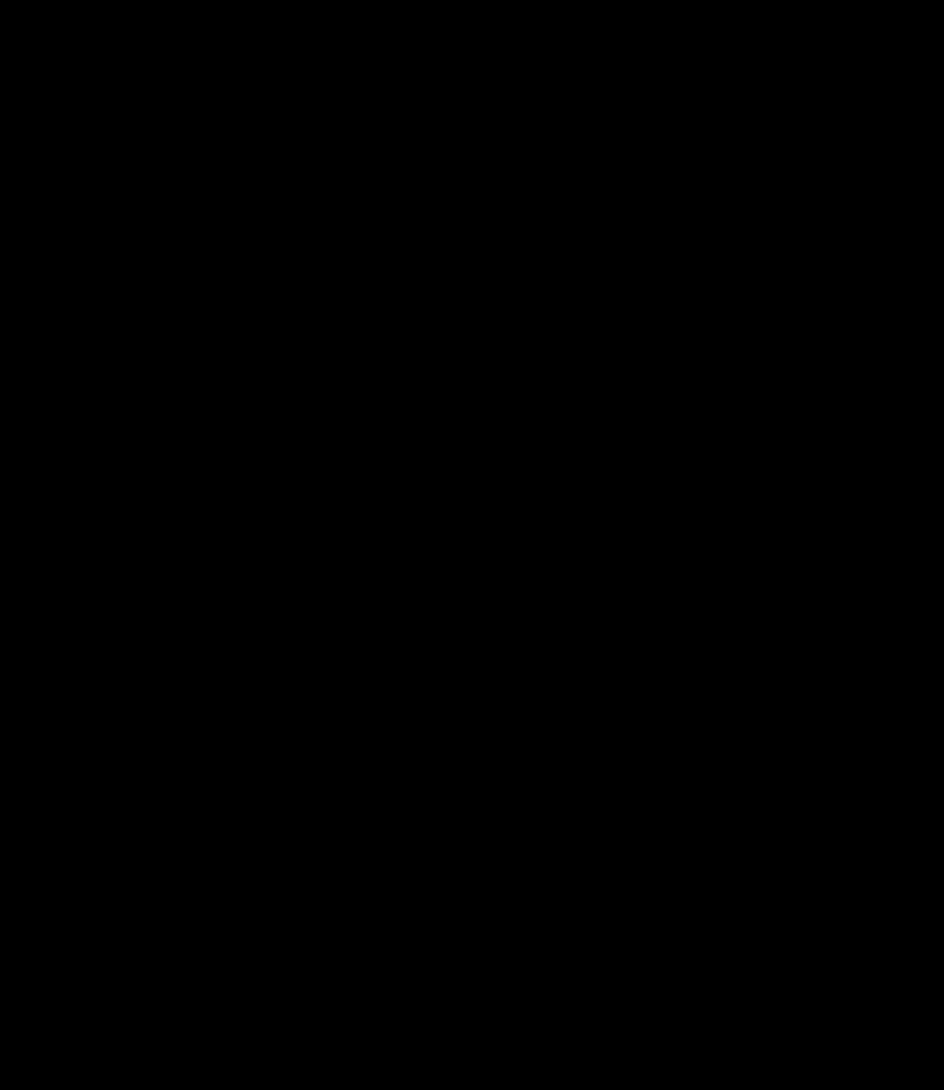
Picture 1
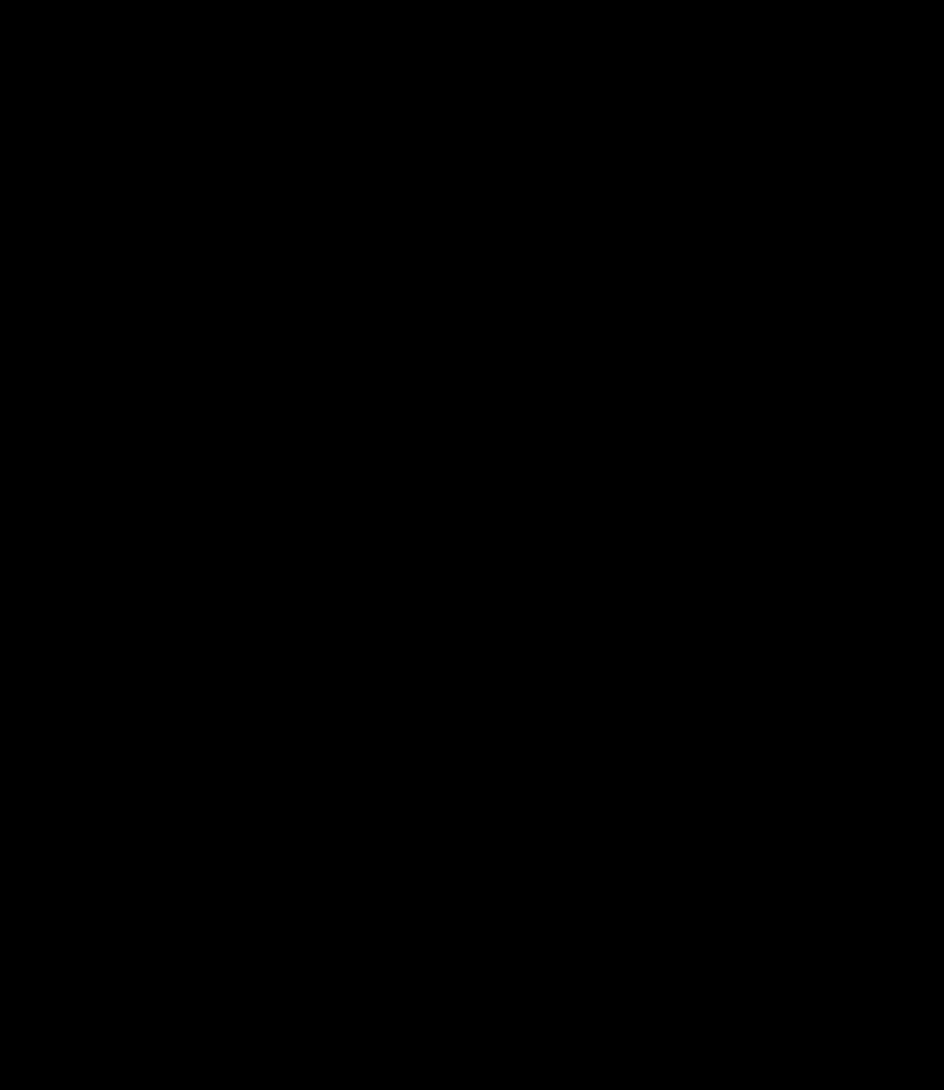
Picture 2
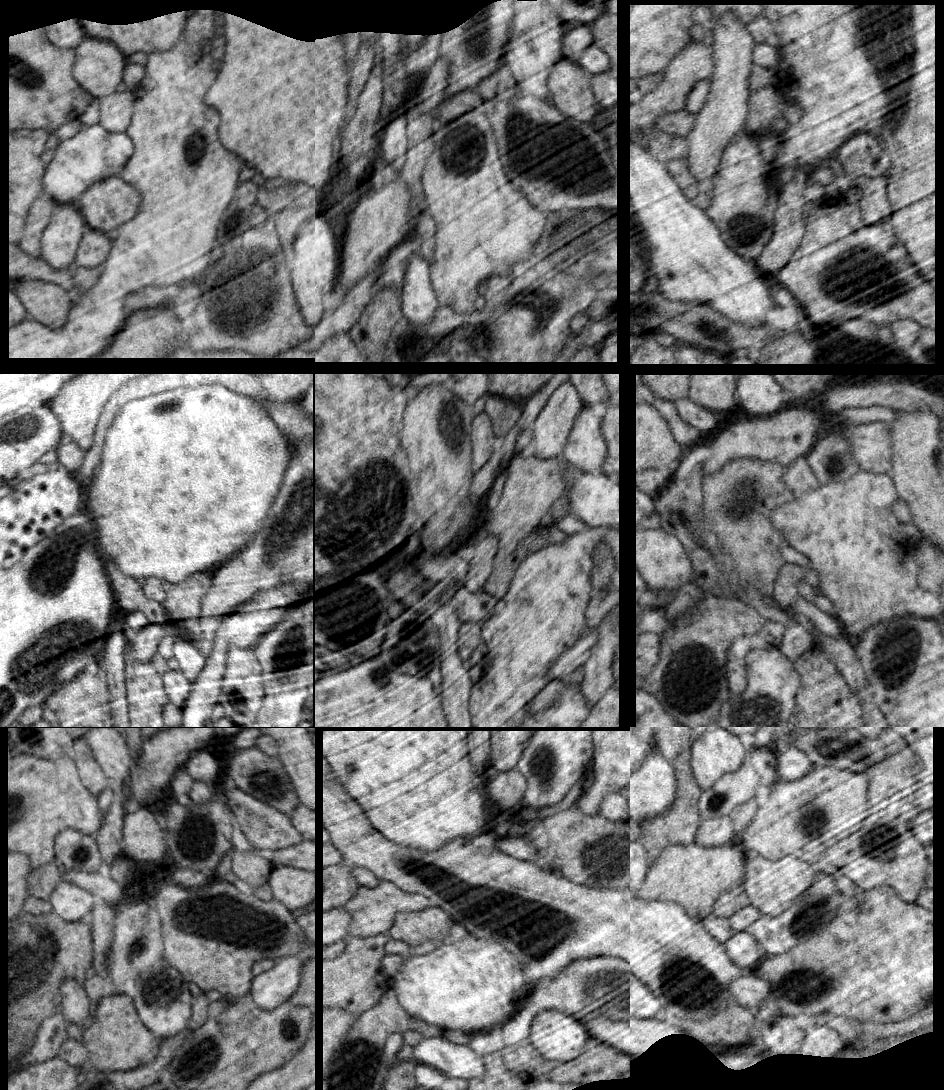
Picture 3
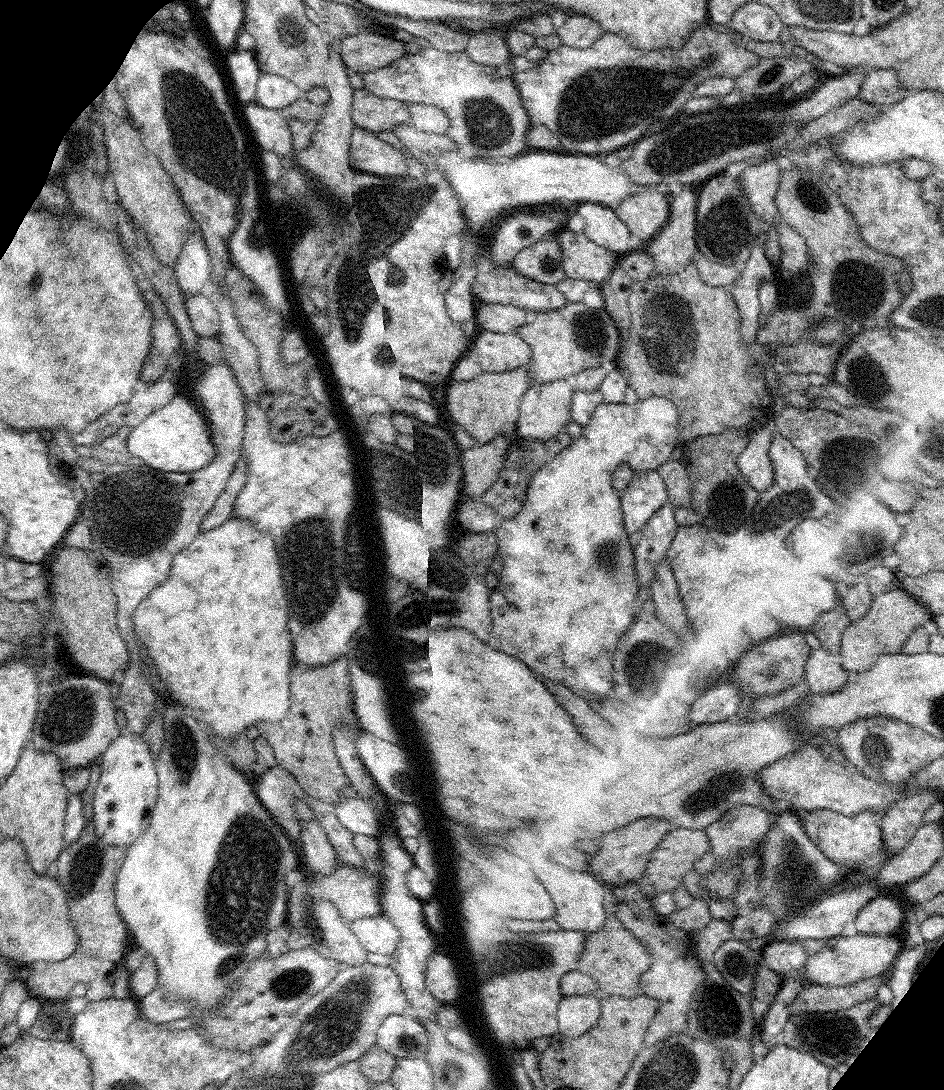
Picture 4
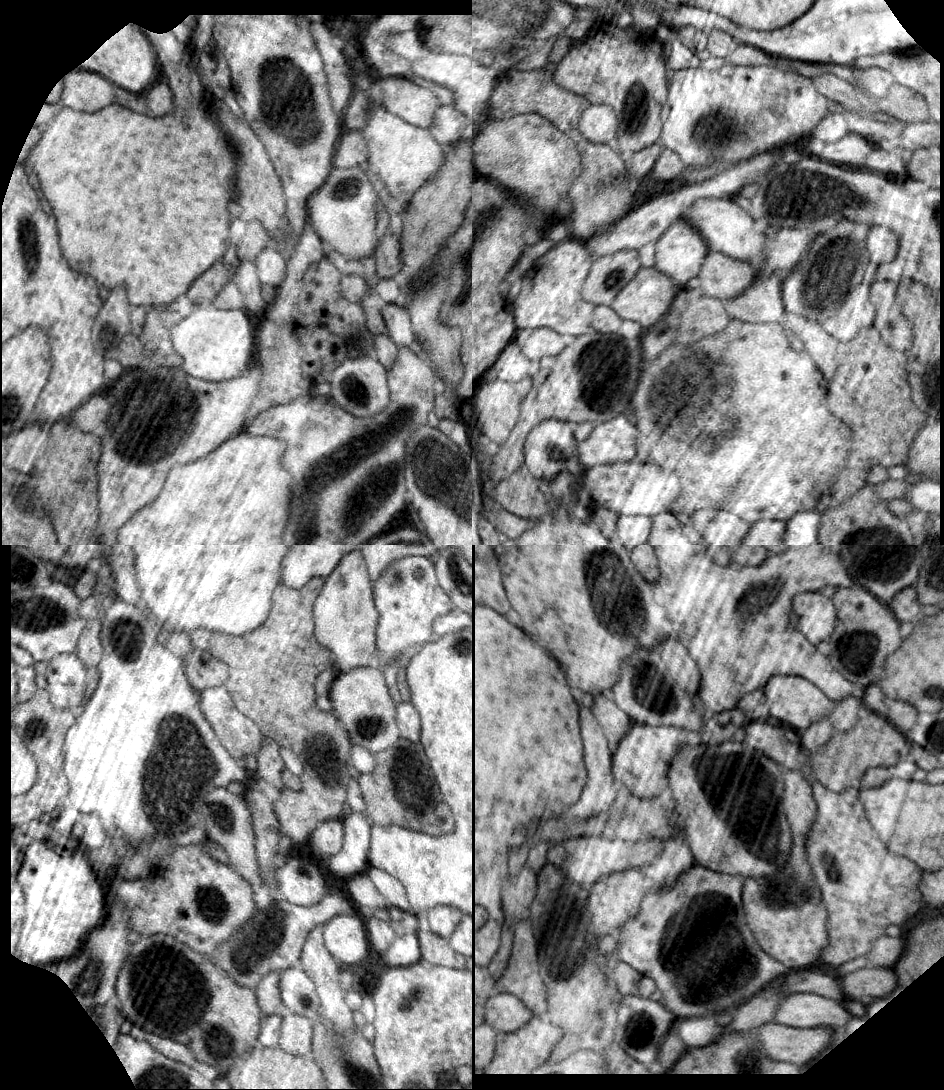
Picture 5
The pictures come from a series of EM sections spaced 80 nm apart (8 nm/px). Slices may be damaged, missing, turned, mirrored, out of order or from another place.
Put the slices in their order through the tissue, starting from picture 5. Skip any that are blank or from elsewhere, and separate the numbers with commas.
5, 4, 3

